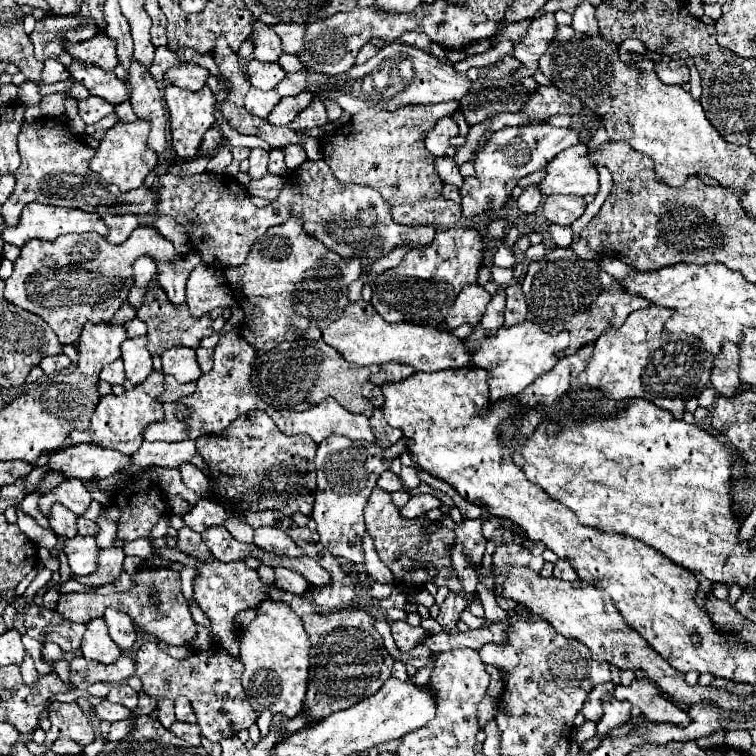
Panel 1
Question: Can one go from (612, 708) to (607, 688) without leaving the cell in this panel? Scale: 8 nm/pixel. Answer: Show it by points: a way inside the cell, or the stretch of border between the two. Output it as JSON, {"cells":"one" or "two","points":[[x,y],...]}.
{"cells":"two","points":[[597,722],[599,719],[601,719],[601,717],[603,717],[602,704],[604,698],[606,698],[607,695],[613,694]]}

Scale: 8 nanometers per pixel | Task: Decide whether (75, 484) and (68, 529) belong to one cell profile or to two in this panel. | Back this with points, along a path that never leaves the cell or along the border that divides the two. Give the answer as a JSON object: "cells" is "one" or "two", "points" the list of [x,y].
{"cells":"two","points":[[45,513],[47,513],[48,510],[50,510],[50,508],[55,503],[60,503],[61,505],[67,507],[69,511],[72,511],[77,516]]}

